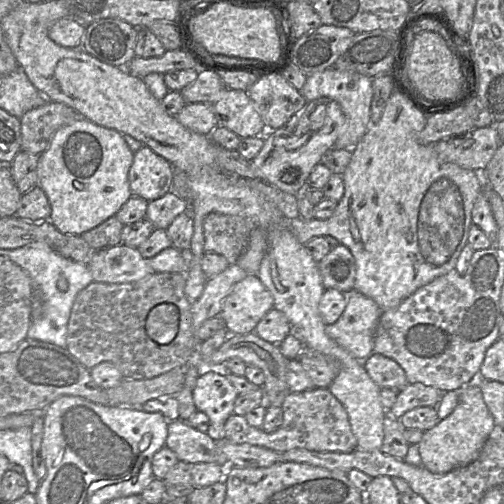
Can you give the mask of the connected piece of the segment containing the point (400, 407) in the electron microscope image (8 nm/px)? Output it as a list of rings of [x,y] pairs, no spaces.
[[[420,383],[408,384],[398,395],[394,405],[386,414],[400,419],[406,412],[418,407],[437,407],[445,392]]]

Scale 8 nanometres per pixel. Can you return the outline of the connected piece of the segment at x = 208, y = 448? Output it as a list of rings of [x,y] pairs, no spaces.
[[[181,419],[169,421],[165,447],[173,451],[179,461],[228,466],[226,457],[216,447],[215,441]]]

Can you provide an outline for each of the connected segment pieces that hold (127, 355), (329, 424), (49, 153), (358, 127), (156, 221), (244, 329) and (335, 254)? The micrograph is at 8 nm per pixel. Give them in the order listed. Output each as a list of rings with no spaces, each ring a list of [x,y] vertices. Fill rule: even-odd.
[[[152,273],[145,278],[131,283],[105,284],[92,282],[81,290],[74,301],[67,331],[66,349],[87,369],[92,369],[102,362],[113,363],[121,372],[123,380],[146,380],[172,369],[185,366],[191,357],[197,355],[198,342],[192,327],[192,303],[184,293],[186,276],[184,273]],[[163,303],[178,307],[180,313],[179,329],[175,340],[162,345],[153,341],[146,332],[146,320],[149,312]]]
[[[328,388],[290,393],[285,397],[281,409],[283,422],[276,431],[270,433],[249,425],[244,416],[232,414],[224,424],[224,438],[235,444],[246,443],[279,453],[296,448],[343,453],[350,453],[357,449],[357,439],[352,432],[347,411]]]
[[[81,117],[58,129],[38,161],[38,186],[45,192],[51,205],[49,221],[64,234],[83,235],[115,216],[132,196],[129,170],[133,157],[134,153],[120,132],[85,118]]]
[[[334,67],[307,75],[306,82],[301,89],[306,102],[322,97],[336,101],[346,117],[344,129],[334,143],[335,149],[352,149],[365,135],[370,127],[370,108],[373,97],[372,79],[362,74],[337,70]]]
[[[169,191],[161,198],[148,202],[146,218],[154,228],[167,230],[172,221],[186,211],[189,211],[189,203]]]
[[[248,274],[225,298],[220,317],[231,335],[248,334],[273,306],[273,295],[257,274]]]
[[[343,244],[332,247],[318,262],[325,289],[336,289],[348,294],[354,290],[356,263],[351,251]]]

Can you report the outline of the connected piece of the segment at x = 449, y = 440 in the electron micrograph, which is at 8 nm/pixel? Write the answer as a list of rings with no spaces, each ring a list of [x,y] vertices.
[[[476,380],[460,390],[459,403],[455,410],[435,427],[424,432],[418,443],[422,465],[432,473],[446,474],[474,462],[479,457],[494,427],[494,418],[483,399],[479,382]]]

